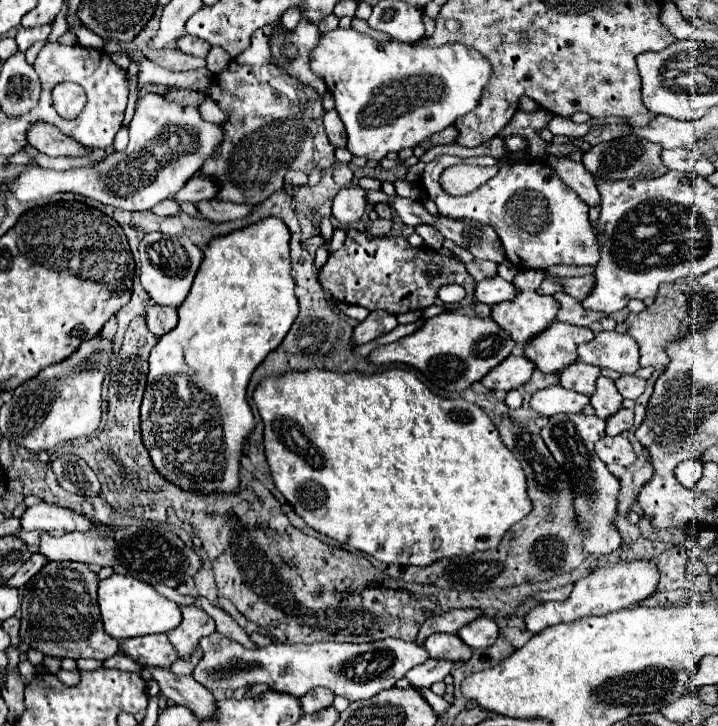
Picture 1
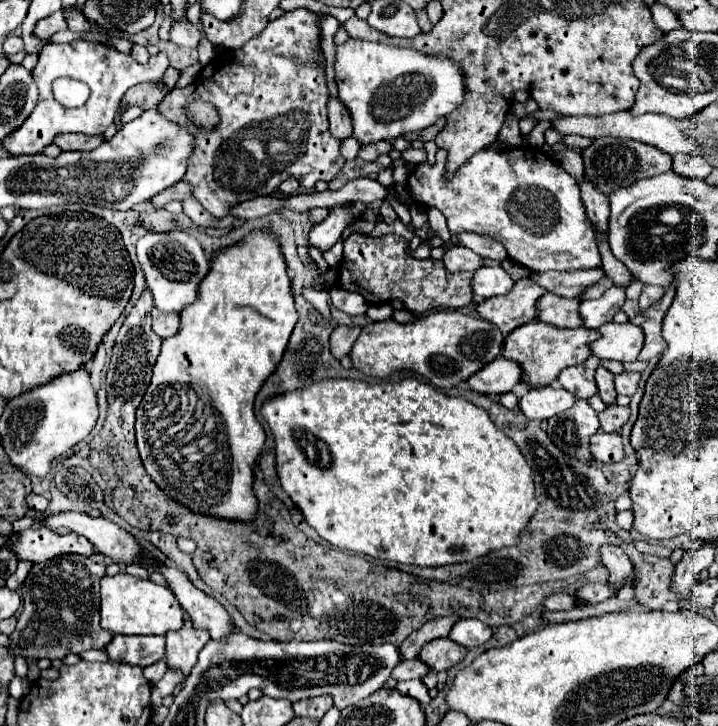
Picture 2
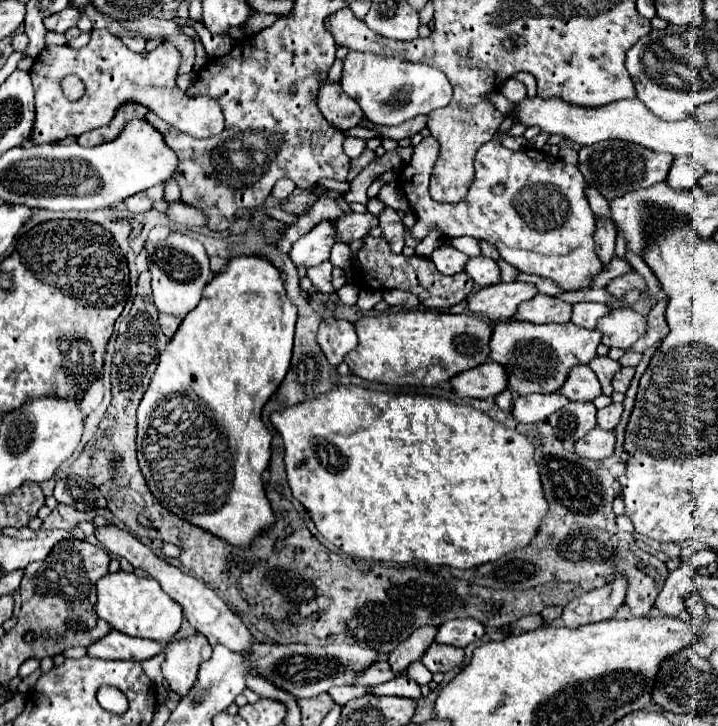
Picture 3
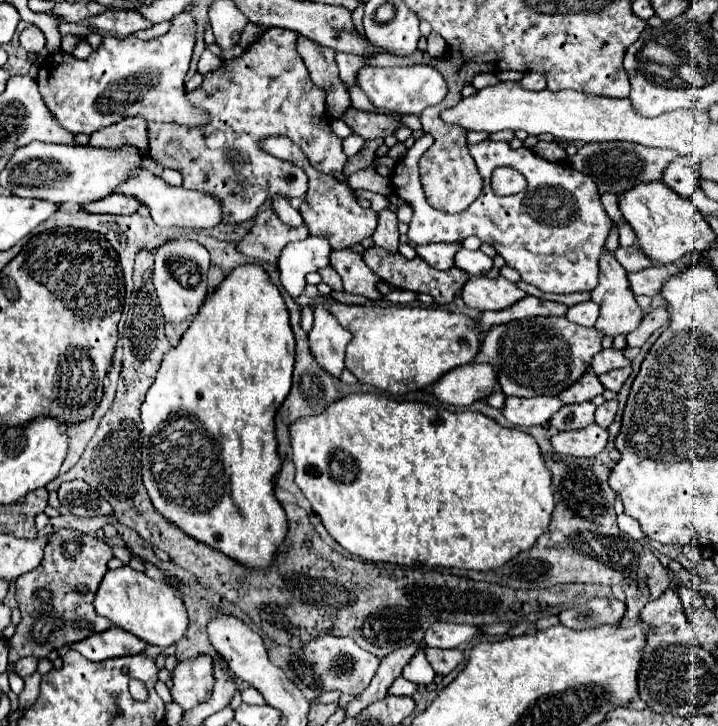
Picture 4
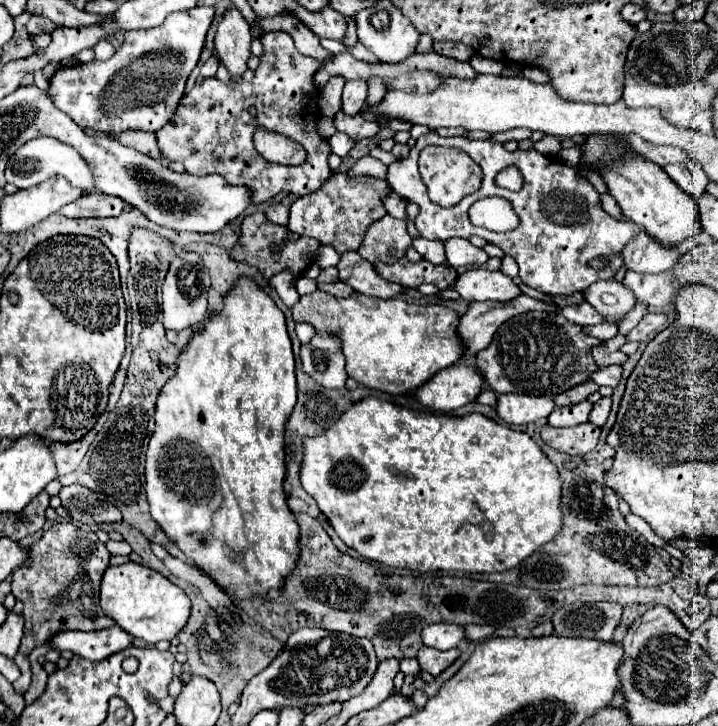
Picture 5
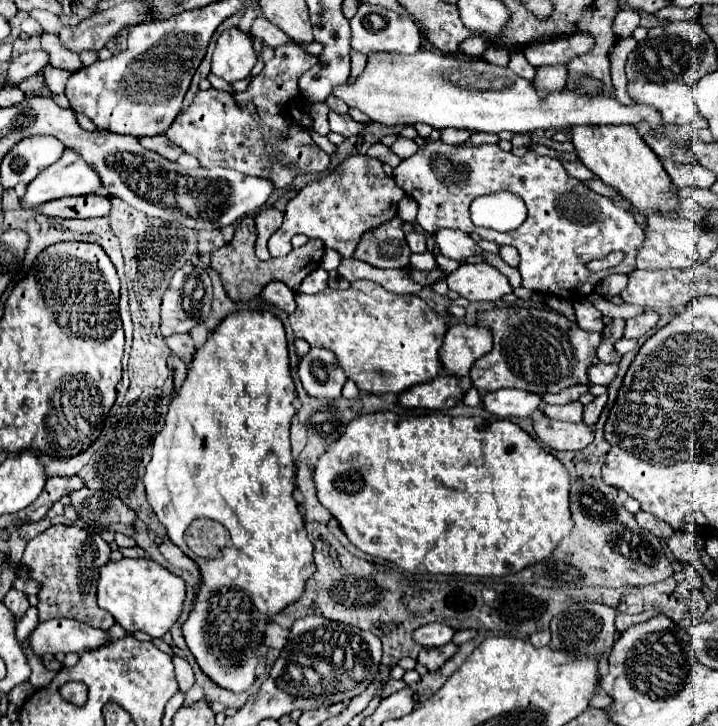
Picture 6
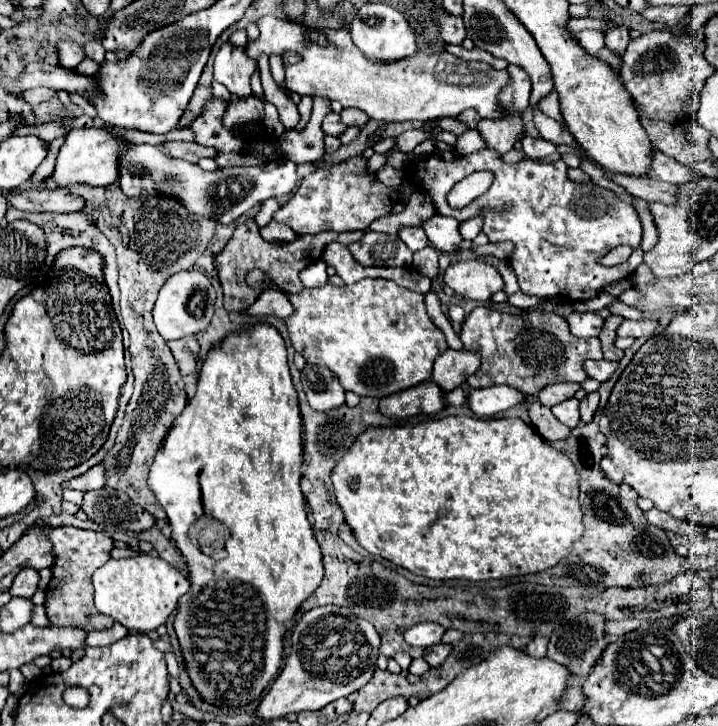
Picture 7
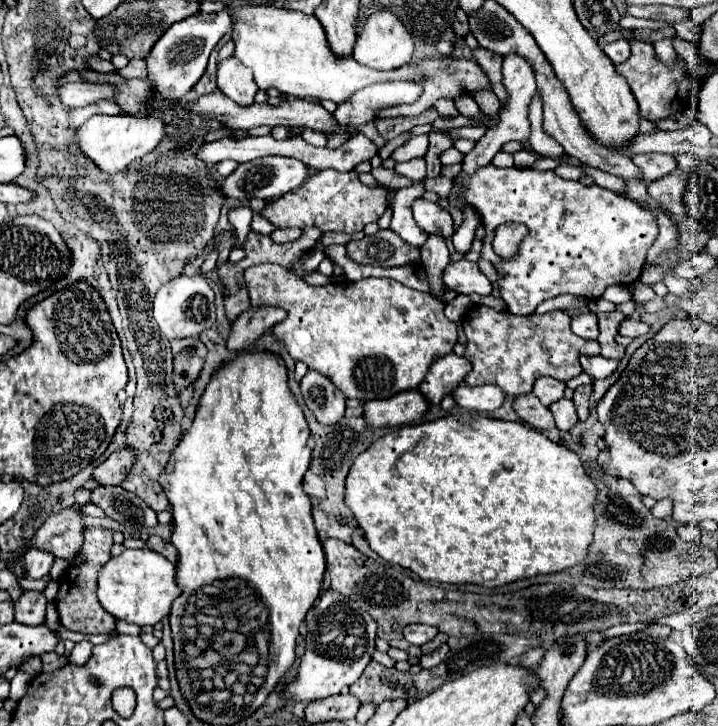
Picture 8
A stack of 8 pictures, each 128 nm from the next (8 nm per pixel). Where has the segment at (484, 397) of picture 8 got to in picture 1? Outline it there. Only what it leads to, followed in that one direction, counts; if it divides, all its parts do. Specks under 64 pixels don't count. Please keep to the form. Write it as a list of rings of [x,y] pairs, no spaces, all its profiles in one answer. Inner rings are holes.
[[[558,386],[544,388],[536,392],[530,400],[530,406],[540,416],[554,416],[554,414],[578,414],[586,404],[590,402],[588,396],[582,396],[580,392],[572,392]]]

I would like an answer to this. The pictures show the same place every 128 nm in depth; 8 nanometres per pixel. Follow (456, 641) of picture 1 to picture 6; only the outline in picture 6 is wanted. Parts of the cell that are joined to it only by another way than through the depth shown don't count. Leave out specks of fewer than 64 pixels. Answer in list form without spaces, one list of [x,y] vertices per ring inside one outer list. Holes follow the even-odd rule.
[[[452,642],[442,648],[422,648],[416,660],[418,660],[418,664],[426,666],[432,672],[432,670],[440,668],[444,662],[448,662],[456,654],[456,650],[458,650],[458,646]]]

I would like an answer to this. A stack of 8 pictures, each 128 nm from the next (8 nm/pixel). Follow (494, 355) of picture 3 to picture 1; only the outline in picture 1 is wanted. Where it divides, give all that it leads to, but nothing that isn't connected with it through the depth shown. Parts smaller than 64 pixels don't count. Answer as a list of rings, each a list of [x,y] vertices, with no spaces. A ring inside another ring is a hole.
[[[564,322],[550,324],[548,330],[544,330],[538,338],[534,338],[526,350],[524,356],[528,356],[536,368],[542,372],[558,372],[576,362],[576,348],[588,340],[594,338],[594,332],[590,328],[578,328]]]

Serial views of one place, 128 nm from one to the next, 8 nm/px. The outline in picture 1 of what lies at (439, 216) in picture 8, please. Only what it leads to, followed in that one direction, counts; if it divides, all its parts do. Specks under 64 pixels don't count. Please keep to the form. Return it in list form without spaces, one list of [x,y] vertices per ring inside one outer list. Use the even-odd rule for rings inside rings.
[[[500,276],[490,278],[490,280],[482,280],[476,286],[476,300],[484,302],[484,304],[500,304],[506,300],[512,300],[516,296],[516,290],[512,284],[508,284],[506,280],[502,280]]]

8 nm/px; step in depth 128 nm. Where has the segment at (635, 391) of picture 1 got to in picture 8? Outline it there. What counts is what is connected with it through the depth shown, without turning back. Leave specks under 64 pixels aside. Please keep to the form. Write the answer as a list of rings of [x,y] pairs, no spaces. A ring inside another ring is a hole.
[[[582,356],[580,364],[584,368],[584,372],[592,378],[608,378],[616,368],[618,368],[618,360],[608,360],[604,356]]]

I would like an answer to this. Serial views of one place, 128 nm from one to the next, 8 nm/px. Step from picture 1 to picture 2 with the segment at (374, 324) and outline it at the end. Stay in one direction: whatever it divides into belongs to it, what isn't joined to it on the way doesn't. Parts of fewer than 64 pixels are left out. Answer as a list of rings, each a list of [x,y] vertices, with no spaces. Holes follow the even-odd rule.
[[[372,304],[368,308],[368,318],[372,322],[388,322],[392,318],[392,306],[390,304]],[[338,326],[332,336],[330,336],[330,346],[332,346],[332,354],[336,358],[342,358],[350,352],[352,344],[356,342],[356,338],[360,336],[362,326]]]

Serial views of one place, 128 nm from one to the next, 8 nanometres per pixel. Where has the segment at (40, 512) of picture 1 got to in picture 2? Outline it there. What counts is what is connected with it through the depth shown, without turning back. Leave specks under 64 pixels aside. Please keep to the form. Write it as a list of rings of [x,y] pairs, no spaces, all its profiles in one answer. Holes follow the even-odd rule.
[[[68,510],[46,516],[42,524],[50,530],[68,528],[70,532],[86,536],[98,552],[112,558],[116,564],[136,564],[142,560],[142,550],[134,536],[106,518],[92,518],[88,514]]]

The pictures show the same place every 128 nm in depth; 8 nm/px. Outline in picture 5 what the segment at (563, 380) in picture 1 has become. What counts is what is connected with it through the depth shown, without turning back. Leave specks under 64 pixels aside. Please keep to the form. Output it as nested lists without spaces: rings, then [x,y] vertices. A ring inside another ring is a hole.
[[[586,380],[584,384],[578,384],[578,386],[574,386],[574,388],[570,388],[570,390],[566,390],[566,392],[562,392],[562,394],[558,394],[556,398],[554,398],[554,402],[558,404],[558,406],[568,406],[568,404],[578,404],[578,402],[582,402],[582,400],[586,400],[590,394],[594,394],[594,392],[598,392],[598,388],[600,386],[596,386],[592,380]]]

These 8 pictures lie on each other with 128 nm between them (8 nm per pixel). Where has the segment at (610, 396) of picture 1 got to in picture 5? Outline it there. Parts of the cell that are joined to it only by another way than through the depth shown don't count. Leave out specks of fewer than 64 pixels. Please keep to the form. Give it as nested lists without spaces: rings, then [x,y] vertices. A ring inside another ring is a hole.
[[[614,336],[612,340],[602,342],[600,346],[592,348],[592,356],[594,356],[598,368],[606,368],[606,366],[612,366],[612,364],[624,364],[628,360],[628,356],[620,352],[624,342],[626,342],[624,336]]]

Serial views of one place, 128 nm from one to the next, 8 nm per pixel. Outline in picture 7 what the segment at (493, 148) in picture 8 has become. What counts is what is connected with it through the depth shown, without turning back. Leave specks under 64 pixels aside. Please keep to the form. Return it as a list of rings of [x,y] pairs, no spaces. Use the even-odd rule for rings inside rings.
[[[510,64],[508,72],[510,72],[512,82],[504,88],[504,92],[500,92],[500,102],[508,108],[516,108],[522,114],[530,104],[532,86],[530,86],[528,74],[524,72],[524,68],[518,68],[518,66]],[[506,116],[504,120],[480,120],[478,132],[490,148],[496,148],[500,154],[506,154],[522,138],[524,128],[520,116]]]

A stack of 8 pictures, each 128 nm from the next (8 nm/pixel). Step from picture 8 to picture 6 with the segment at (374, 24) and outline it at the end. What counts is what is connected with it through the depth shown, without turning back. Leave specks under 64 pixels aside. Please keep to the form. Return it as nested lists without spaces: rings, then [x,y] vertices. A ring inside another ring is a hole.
[[[358,6],[356,16],[350,20],[352,26],[352,48],[368,56],[368,52],[396,52],[412,54],[420,48],[420,32],[412,20],[386,10],[382,6]],[[368,14],[380,14],[386,20],[382,30],[372,30],[366,24]]]

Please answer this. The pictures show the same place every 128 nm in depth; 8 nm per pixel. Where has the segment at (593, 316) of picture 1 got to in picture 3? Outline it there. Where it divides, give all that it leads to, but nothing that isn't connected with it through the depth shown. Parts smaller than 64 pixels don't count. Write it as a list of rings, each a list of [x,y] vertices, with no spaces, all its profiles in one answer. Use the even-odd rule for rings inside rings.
[[[538,294],[536,298],[522,302],[518,306],[516,320],[526,320],[526,322],[536,322],[536,324],[568,324],[572,316],[572,304],[554,298],[554,296],[544,296]]]

